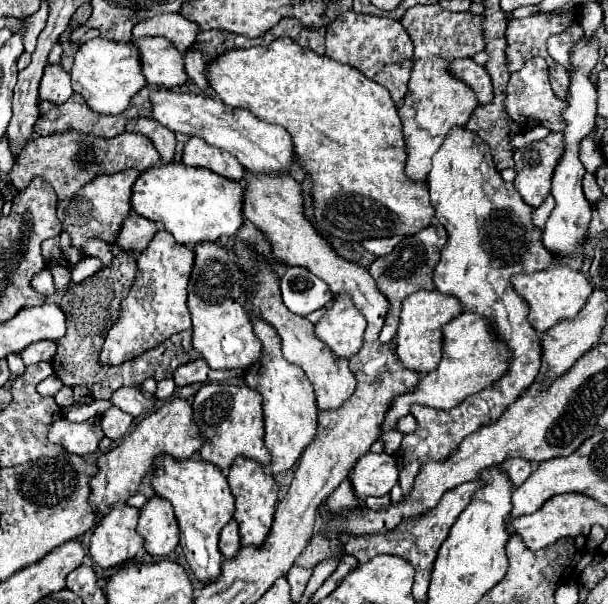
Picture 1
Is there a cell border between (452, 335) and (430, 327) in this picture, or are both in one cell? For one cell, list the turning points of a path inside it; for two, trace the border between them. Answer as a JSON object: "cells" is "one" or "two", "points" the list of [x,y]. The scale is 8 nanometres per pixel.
{"cells":"two","points":[[421,376],[430,374],[438,368],[442,358],[442,327],[464,311]]}

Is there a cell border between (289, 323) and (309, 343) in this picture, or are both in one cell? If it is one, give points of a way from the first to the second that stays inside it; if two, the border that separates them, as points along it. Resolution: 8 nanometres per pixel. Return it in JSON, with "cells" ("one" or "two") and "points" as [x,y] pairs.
{"cells":"one","points":[[300,333]]}

